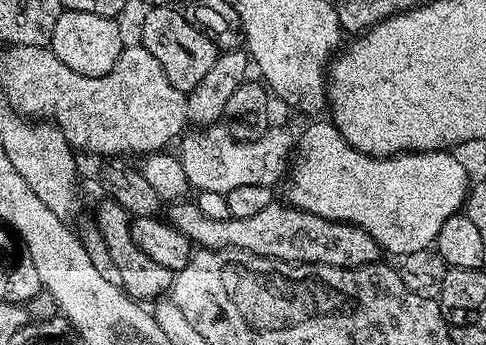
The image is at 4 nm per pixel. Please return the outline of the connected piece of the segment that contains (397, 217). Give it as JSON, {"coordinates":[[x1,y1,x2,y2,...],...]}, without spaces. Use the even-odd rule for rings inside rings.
{"coordinates":[[316,118,294,140,287,203,318,214,318,218,358,226,396,258,435,245,446,218,457,215,468,198,470,179,464,164,451,151,405,152,398,156,367,156,352,148,336,125]]}

